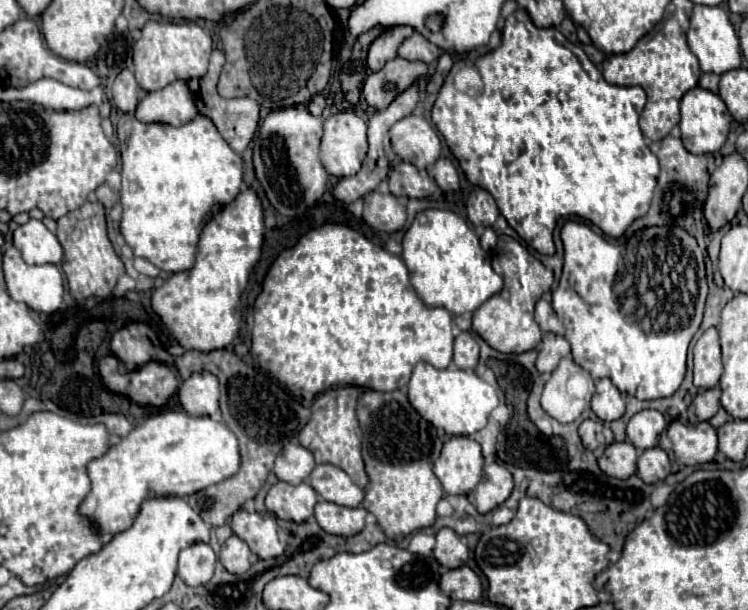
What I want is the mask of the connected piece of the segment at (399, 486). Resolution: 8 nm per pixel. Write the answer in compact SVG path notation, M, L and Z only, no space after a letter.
M363 391L357 399L357 417L363 431L363 461L369 475L363 507L377 517L383 533L401 543L409 533L433 525L435 507L443 497L443 485L433 473L433 457L441 451L437 429L409 403L403 391Z

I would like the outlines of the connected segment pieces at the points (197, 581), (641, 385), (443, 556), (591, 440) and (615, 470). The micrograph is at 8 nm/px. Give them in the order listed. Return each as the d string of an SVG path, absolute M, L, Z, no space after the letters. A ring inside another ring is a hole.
M207 543L189 545L179 553L179 571L177 575L189 585L197 587L207 583L213 577L215 569L215 553Z
M567 221L561 227L561 241L565 247L565 265L563 265L563 275L561 281L557 285L557 289L553 291L553 309L557 313L557 317L563 317L563 325L565 325L565 339L571 343L571 351L573 351L573 361L583 367L593 379L603 379L609 377L615 387L619 387L619 391L625 391L629 395L635 395L637 399L659 399L659 397L669 397L673 395L685 375L685 359L687 359L687 347L691 343L697 329L700 328L701 319L705 309L705 302L708 296L708 285L706 279L706 270L704 262L704 252L700 249L694 237L689 235L682 228L675 226L655 226L643 227L643 231L639 231L639 255L625 255L625 245L613 245L609 243L605 237L597 235L589 225L585 223L577 223L577 221ZM661 238L676 239L680 241L684 250L689 251L692 256L700 257L700 260L695 260L696 263L665 263L665 249L661 249Z
M441 529L437 533L437 545L433 549L435 559L447 567L447 569L455 569L455 567L463 567L469 559L469 547L465 543L463 537L459 537L453 529Z
M585 419L581 425L579 425L579 435L581 435L581 439L583 439L583 445L587 447L587 449L597 449L599 447L599 441L597 441L597 423L595 421L591 421L591 419Z
M629 441L611 443L599 459L599 467L617 479L627 479L637 471L637 449Z

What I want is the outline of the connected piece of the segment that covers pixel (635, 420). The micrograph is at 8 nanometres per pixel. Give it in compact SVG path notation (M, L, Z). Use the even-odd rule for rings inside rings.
M643 409L635 413L627 423L627 437L637 449L651 449L659 443L659 435L667 427L663 413L655 409Z

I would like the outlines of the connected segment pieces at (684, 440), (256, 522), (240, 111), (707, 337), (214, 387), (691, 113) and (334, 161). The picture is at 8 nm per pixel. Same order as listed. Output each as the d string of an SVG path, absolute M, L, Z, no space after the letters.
M673 421L659 445L683 465L701 465L713 461L717 453L717 431L709 421L697 425Z
M241 509L233 515L231 529L261 559L275 559L285 551L285 545L281 545L279 539L279 525L269 513L249 513Z
M215 49L215 51L211 53L211 65L209 65L207 75L203 75L203 77L197 79L197 81L191 79L191 81L189 81L189 87L191 87L193 95L195 95L195 105L197 105L199 113L205 115L205 117L209 117L209 119L215 123L217 131L221 133L221 137L229 143L229 147L231 147L235 153L243 153L243 151L247 149L247 145L249 145L249 141L251 141L251 137L253 137L253 133L257 131L259 105L257 105L253 99L249 99L249 97L245 97L245 99L223 99L223 97L217 93L217 79L219 79L219 73L221 73L223 65L225 65L225 55Z
M707 329L693 347L693 383L701 389L711 389L723 373L717 329Z
M197 371L179 387L179 401L189 415L215 415L219 409L219 381L209 371Z
M693 87L691 91L687 91L687 95L683 95L679 129L681 129L681 141L687 151L695 155L719 151L729 135L729 127L731 127L731 115L719 95L701 87Z
M353 111L331 115L323 125L321 137L321 163L329 175L349 177L361 169L361 163L367 155L367 123Z

